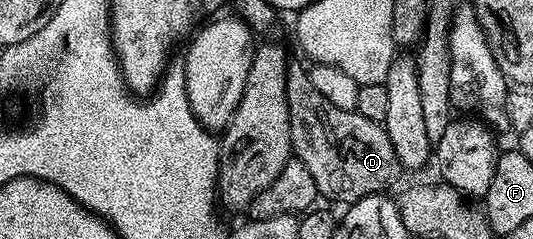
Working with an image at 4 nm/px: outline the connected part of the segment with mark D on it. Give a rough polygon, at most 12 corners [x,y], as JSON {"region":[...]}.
{"region":[[290,60],[296,160],[352,203],[399,174],[380,121],[335,107]]}

